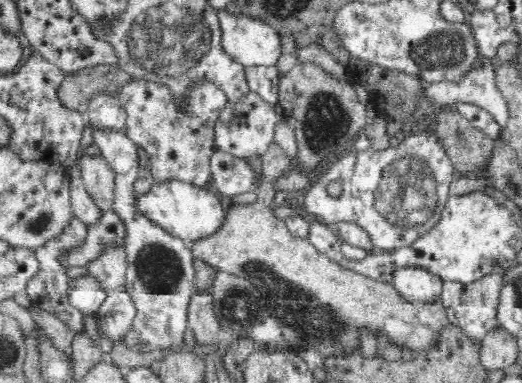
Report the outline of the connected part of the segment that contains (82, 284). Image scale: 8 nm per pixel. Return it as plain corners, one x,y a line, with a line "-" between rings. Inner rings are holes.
87,276
73,278
69,281
68,300
76,310
83,314
93,314
104,296
104,290

